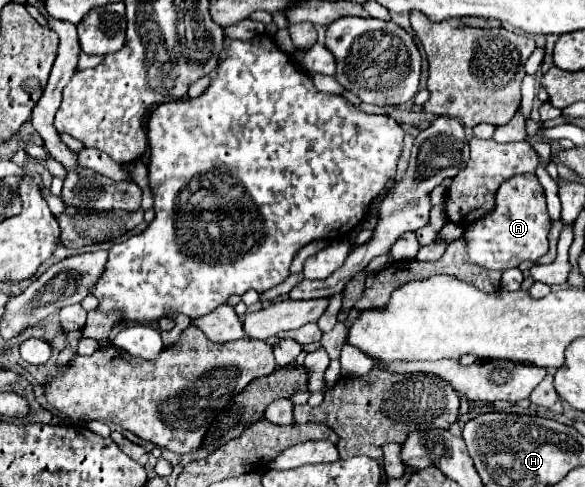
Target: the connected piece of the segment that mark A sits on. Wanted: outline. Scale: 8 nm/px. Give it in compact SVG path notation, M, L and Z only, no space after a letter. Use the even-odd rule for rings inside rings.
M533 173L515 175L503 181L497 189L495 209L465 229L467 253L471 263L475 265L505 271L511 267L519 267L523 261L537 261L539 257L543 257L547 253L547 233L549 217L541 183ZM509 199L513 199L513 203L509 203Z

